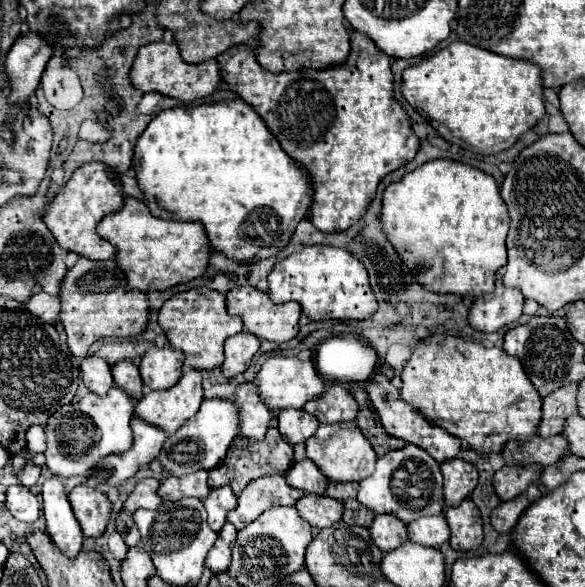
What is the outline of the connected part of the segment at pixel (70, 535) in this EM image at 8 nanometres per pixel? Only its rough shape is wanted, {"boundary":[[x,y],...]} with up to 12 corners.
{"boundary":[[57,478],[43,484],[47,534],[73,558],[81,526]]}

